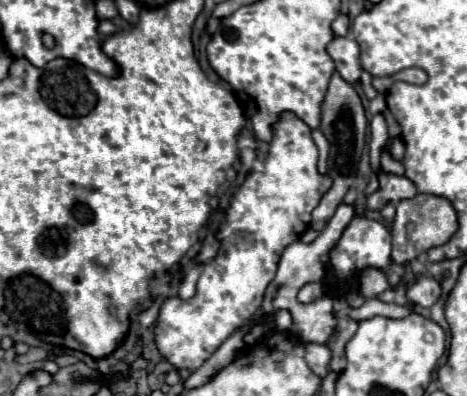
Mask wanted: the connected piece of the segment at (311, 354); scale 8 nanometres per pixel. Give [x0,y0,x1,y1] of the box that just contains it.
[306,344,330,378]

